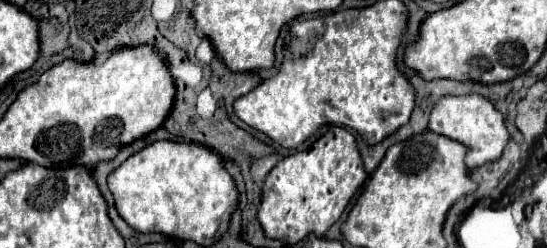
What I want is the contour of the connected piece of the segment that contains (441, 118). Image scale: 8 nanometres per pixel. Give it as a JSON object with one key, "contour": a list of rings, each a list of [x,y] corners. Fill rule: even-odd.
{"contour":[[[474,93],[446,95],[438,99],[438,103],[432,107],[432,113],[430,113],[430,131],[466,145],[468,153],[464,163],[468,169],[476,169],[484,163],[496,161],[508,143],[508,131],[506,131],[502,113],[488,99]]]}

